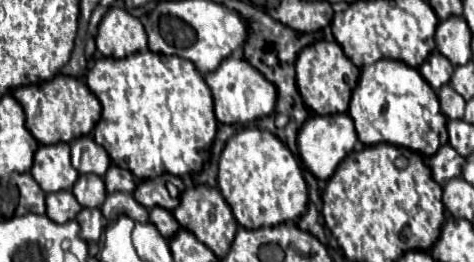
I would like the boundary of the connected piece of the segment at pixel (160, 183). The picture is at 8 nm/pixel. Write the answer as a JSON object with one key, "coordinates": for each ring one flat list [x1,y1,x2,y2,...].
{"coordinates":[[159,176,155,180,143,180,137,184,137,188,133,190,133,196,139,204,143,204,147,210,161,206,167,210,173,210,179,206,177,198,171,198,167,192,167,178,169,176]]}

